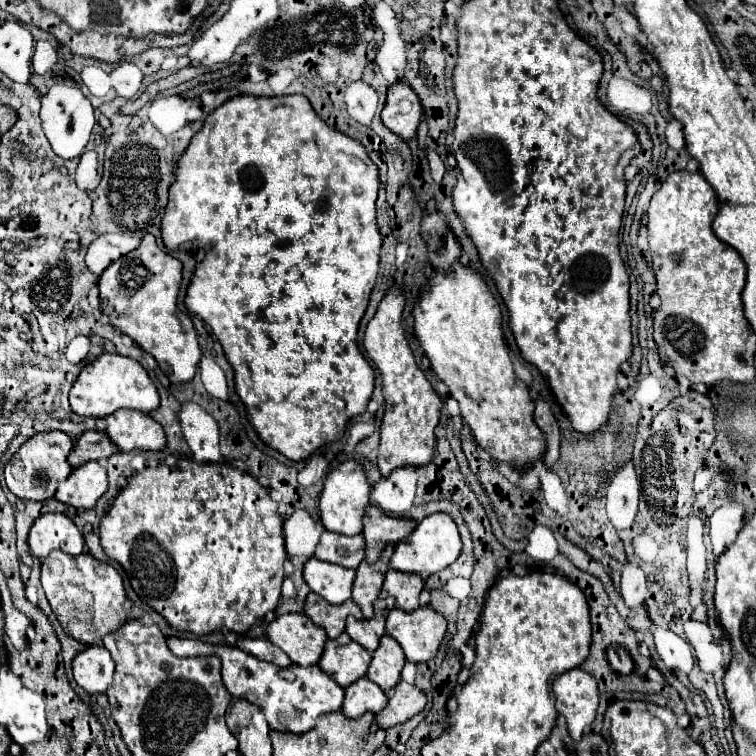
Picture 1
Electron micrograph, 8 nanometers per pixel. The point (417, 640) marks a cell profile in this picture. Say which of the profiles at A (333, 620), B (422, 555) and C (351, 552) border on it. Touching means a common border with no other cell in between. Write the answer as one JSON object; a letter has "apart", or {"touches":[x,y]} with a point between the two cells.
{"A":"apart","B":"apart","C":"apart"}

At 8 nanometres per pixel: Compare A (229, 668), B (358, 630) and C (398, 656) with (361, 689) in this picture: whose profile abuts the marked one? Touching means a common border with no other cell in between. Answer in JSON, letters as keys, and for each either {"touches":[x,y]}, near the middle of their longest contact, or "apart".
{"A":{"touches":[343,699]},"B":"apart","C":{"touches":[377,684]}}

